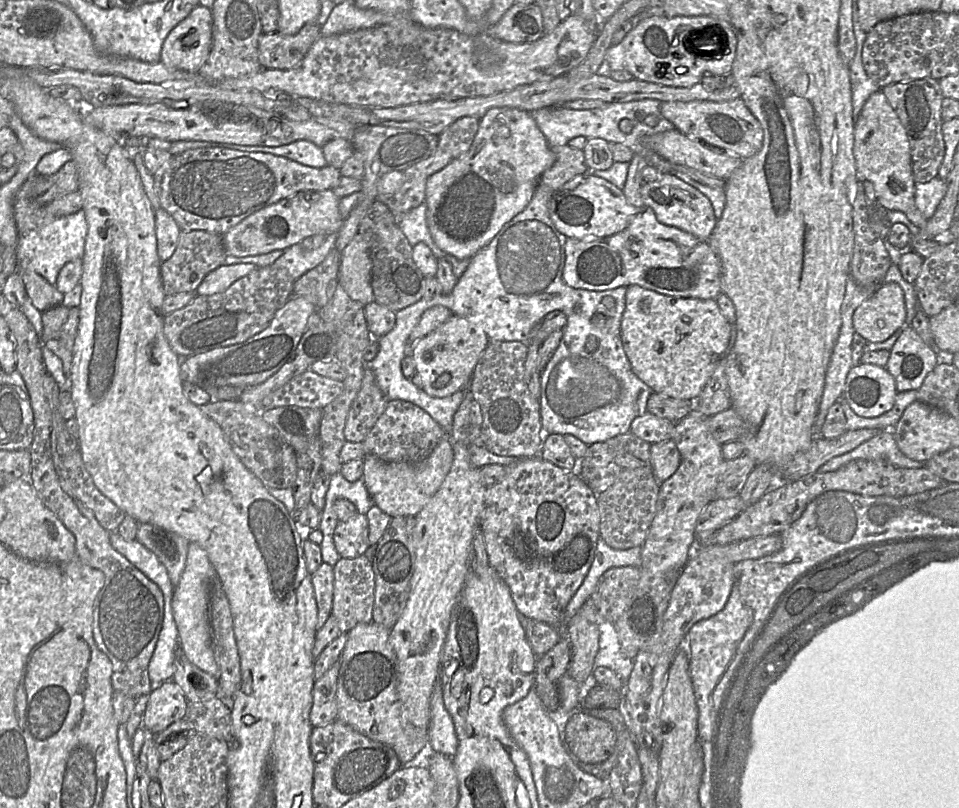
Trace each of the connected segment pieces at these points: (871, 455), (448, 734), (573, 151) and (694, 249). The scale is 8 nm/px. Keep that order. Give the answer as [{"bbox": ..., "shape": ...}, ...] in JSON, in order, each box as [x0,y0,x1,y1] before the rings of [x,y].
[{"bbox":[818,430,925,473],"shape":[[[883,430],[852,451],[832,458],[823,464],[818,471],[823,473],[835,471],[857,459],[885,460],[902,468],[921,468],[925,466],[925,462],[912,460],[905,456],[899,450],[892,431]]]},{"bbox":[429,680,458,757],"shape":[[[439,680],[430,698],[430,710],[429,748],[454,757],[458,749],[458,737],[452,716],[445,707]]]},{"bbox":[541,144,589,197],"shape":[[[568,144],[553,147],[552,149],[555,153],[555,162],[541,177],[541,182],[550,189],[551,197],[567,182],[576,176],[586,174],[589,169],[584,150],[577,149]]]},{"bbox":[565,154,722,299],"shape":[[[635,154],[629,163],[623,192],[634,209],[634,217],[625,230],[609,237],[567,238],[565,283],[572,288],[595,291],[638,285],[673,297],[716,299],[722,292],[719,256],[707,240],[658,221],[641,194],[642,171],[649,164],[640,154]]]}]

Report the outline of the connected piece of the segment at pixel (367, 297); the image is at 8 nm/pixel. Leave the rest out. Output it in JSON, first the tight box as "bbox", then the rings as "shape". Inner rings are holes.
{"bbox":[338,234,375,305],"shape":[[[356,234],[341,252],[338,284],[354,301],[366,305],[375,301],[371,285],[372,259],[367,241]]]}

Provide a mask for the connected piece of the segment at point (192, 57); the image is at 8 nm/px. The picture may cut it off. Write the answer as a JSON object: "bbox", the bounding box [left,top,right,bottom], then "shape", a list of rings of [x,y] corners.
{"bbox":[161,6,212,73],"shape":[[[195,6],[167,35],[161,49],[161,61],[167,67],[198,73],[210,54],[212,25],[211,8]]]}

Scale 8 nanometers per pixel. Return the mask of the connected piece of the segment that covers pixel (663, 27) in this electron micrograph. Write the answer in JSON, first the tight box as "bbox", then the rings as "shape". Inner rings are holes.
{"bbox":[606,16,737,87],"shape":[[[654,16],[648,19],[641,20],[631,31],[629,31],[625,37],[621,40],[620,43],[616,45],[611,45],[607,52],[606,52],[606,66],[607,66],[607,74],[610,75],[608,70],[617,71],[617,70],[625,70],[630,72],[633,77],[637,80],[653,82],[656,84],[664,85],[664,86],[673,86],[673,87],[692,87],[697,83],[700,83],[702,79],[707,75],[724,75],[730,73],[732,70],[732,65],[736,56],[736,49],[737,49],[737,35],[735,30],[730,22],[725,20],[720,20],[717,18],[713,18],[710,16]],[[725,31],[728,34],[729,40],[726,41],[726,45],[721,46],[718,50],[715,47],[715,40],[722,37],[722,33]],[[705,34],[709,34],[712,37],[705,39],[704,41],[700,41]]]}

